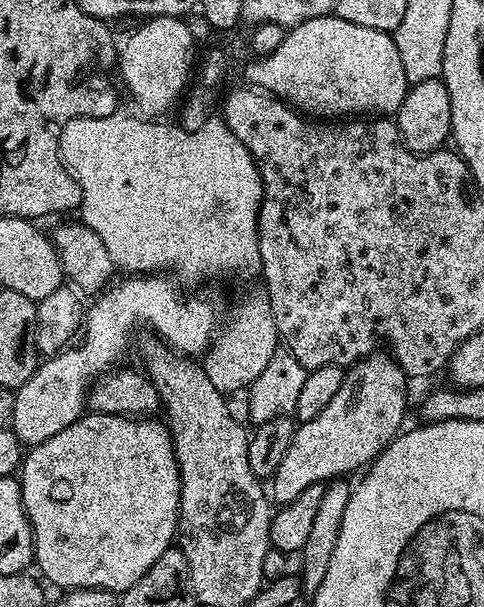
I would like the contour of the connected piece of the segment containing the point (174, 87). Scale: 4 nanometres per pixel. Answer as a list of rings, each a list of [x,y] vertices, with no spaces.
[[[168,16],[145,19],[123,48],[121,45],[118,54],[118,73],[120,72],[127,90],[132,94],[143,115],[163,115],[160,113],[166,111],[173,104],[179,93],[180,96],[185,91],[184,86],[189,76],[191,79],[194,70],[192,66],[196,56],[196,44],[194,36],[185,22],[185,19]]]

